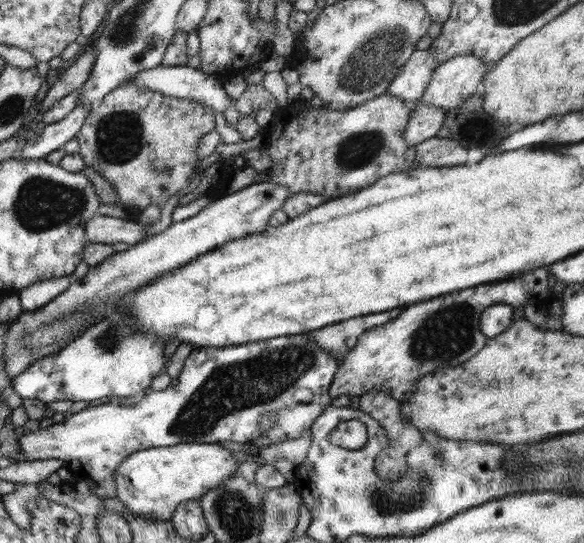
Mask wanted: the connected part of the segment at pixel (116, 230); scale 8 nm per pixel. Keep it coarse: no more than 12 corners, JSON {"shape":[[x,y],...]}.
{"shape":[[95,214],[86,223],[91,243],[135,245],[150,225]]}

